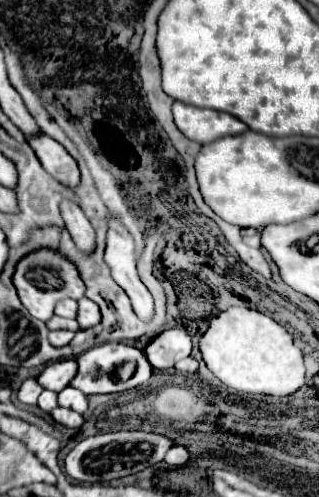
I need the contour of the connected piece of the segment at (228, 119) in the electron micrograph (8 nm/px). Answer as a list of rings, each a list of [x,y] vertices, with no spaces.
[[[183,102],[173,104],[173,116],[177,128],[197,144],[209,144],[215,138],[227,134],[241,134],[247,130],[247,126],[241,120],[227,112],[197,108]]]

